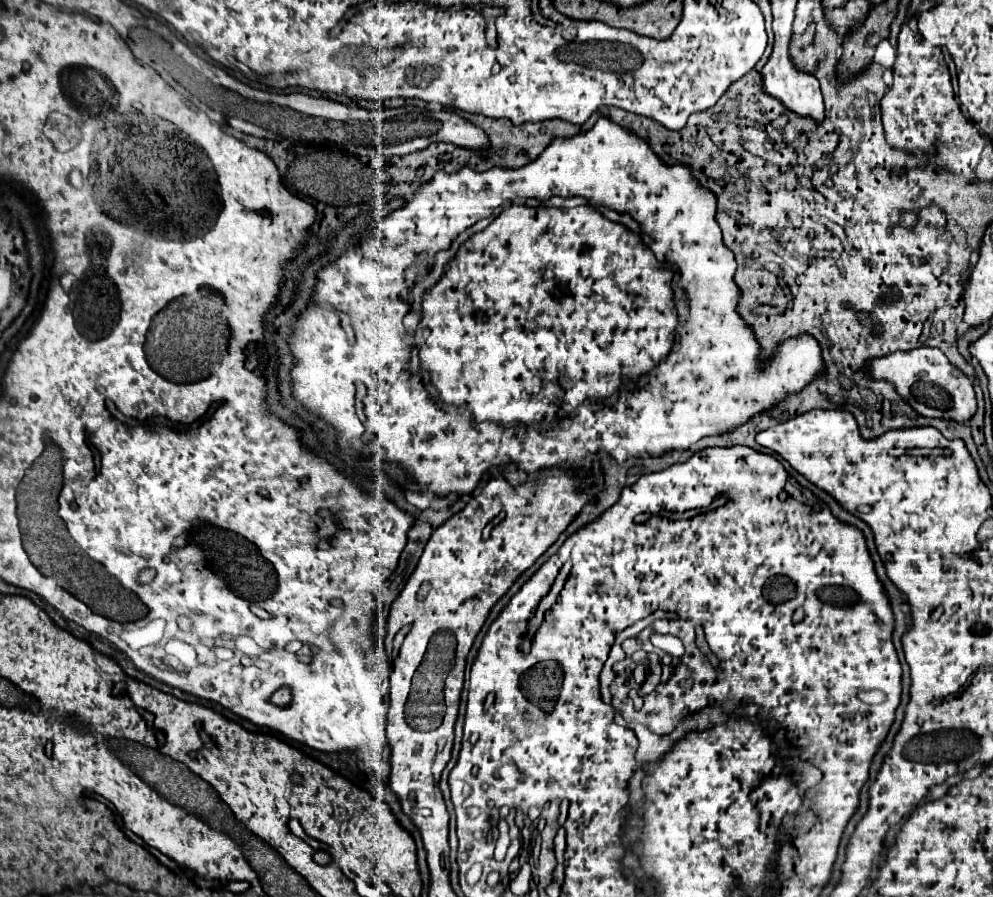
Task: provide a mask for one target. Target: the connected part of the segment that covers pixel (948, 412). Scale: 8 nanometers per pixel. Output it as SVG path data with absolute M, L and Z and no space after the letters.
M916 348L910 352L894 352L890 356L870 362L870 374L878 380L888 380L896 386L898 394L928 418L942 418L954 422L968 422L976 414L974 382L962 370L952 366L946 354L938 348Z

